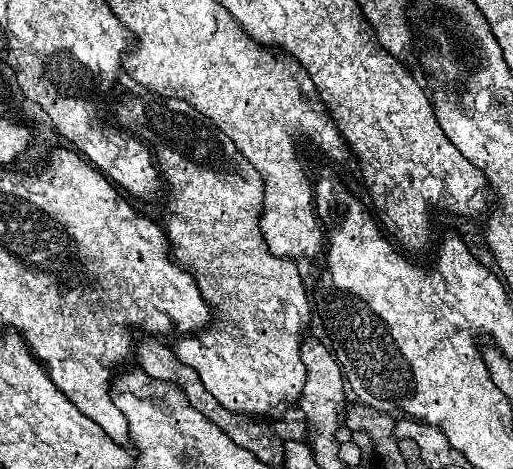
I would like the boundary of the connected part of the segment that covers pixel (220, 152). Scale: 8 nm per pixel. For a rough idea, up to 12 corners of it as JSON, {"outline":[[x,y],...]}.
{"outline":[[124,94],[170,182],[170,260],[214,310],[172,338],[224,408],[300,400],[312,312],[264,180],[182,100]]}

